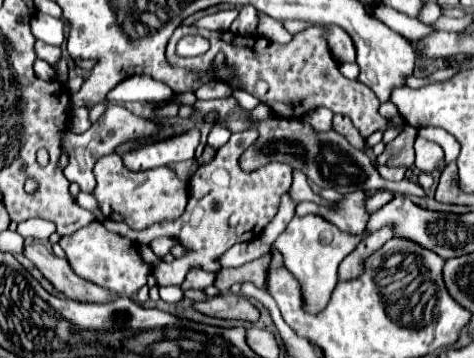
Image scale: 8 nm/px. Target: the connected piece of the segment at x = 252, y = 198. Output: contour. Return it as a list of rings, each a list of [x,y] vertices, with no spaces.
[[[253,131],[233,133],[231,139],[221,149],[217,149],[211,163],[199,165],[199,169],[189,179],[189,187],[191,187],[189,203],[187,203],[185,213],[179,219],[161,221],[161,223],[151,225],[143,231],[133,231],[125,223],[109,221],[109,219],[103,221],[103,225],[109,231],[113,231],[121,237],[127,237],[137,245],[149,245],[151,239],[167,235],[167,237],[177,239],[187,249],[187,253],[181,259],[175,259],[171,263],[159,263],[153,269],[153,275],[159,285],[181,285],[185,281],[185,275],[189,273],[189,269],[203,269],[203,271],[211,271],[211,273],[219,271],[217,279],[215,279],[215,287],[221,293],[227,293],[233,283],[245,283],[245,281],[253,283],[259,289],[263,287],[265,269],[271,261],[271,255],[265,255],[261,259],[245,263],[243,267],[237,267],[237,269],[221,269],[221,263],[217,261],[235,243],[257,239],[261,235],[261,231],[265,229],[265,225],[275,217],[277,207],[279,207],[279,197],[291,187],[293,169],[285,163],[273,161],[273,163],[263,165],[251,173],[241,169],[239,159],[241,159],[243,151],[251,143],[255,143],[255,137],[257,137],[257,133],[253,133]]]

